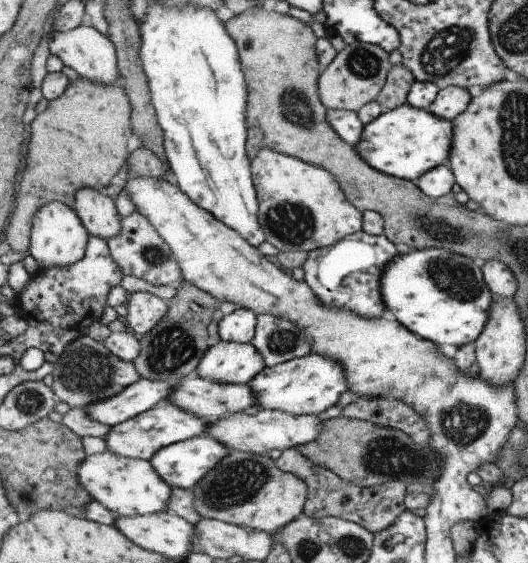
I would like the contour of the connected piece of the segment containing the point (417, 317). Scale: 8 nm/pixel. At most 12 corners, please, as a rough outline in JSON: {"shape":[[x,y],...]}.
{"shape":[[443,248],[385,266],[389,316],[451,351],[493,308],[482,268]]}

